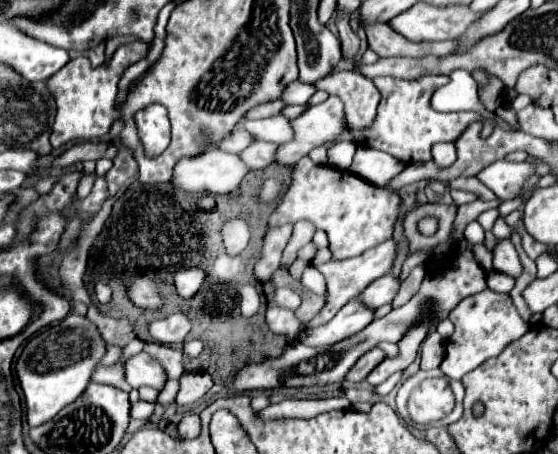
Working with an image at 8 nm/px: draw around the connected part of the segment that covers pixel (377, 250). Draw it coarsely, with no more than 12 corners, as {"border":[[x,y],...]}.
{"border":[[380,242],[360,256],[317,267],[328,300],[308,326],[320,326],[364,286],[388,274],[398,242]]}

